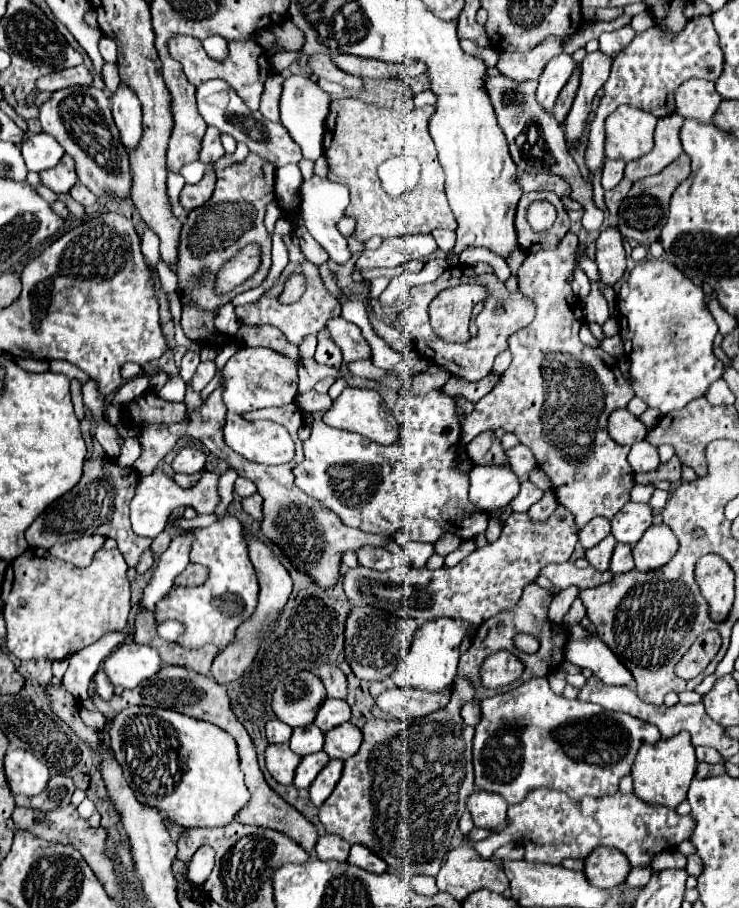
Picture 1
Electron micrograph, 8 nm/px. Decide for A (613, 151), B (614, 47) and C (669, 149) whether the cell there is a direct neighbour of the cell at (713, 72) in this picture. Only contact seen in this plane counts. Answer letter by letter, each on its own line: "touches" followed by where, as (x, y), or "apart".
A: touches (614, 110)
B: touches (625, 48)
C: touches (666, 115)

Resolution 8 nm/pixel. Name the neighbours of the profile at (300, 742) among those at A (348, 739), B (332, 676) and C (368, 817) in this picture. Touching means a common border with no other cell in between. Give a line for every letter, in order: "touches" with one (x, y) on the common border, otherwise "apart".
A: touches (323, 741)
B: apart
C: apart

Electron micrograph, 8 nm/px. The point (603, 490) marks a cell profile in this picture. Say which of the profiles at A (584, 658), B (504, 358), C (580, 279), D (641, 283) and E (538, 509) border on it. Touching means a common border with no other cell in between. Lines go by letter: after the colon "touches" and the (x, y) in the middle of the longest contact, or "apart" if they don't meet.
A: apart
B: touches (511, 360)
C: touches (571, 285)
D: touches (632, 389)
E: touches (555, 495)

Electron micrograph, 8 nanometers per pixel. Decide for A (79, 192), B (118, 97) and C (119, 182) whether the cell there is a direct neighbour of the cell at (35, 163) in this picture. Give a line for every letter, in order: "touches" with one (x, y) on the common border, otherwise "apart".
A: apart
B: apart
C: touches (56, 140)

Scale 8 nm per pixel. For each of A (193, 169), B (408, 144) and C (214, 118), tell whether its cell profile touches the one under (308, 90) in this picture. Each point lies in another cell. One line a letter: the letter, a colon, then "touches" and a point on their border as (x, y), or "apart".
A: apart
B: touches (324, 126)
C: touches (291, 138)

